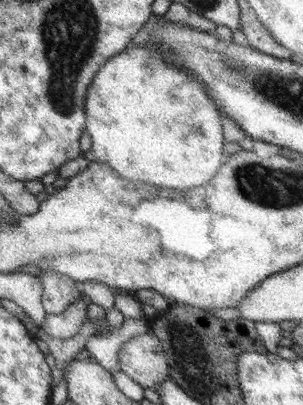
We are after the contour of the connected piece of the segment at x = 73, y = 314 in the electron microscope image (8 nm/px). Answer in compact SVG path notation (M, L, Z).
M78 299L62 314L47 315L39 330L40 337L46 341L51 338L70 338L76 336L80 326L87 321L86 305L88 302Z

